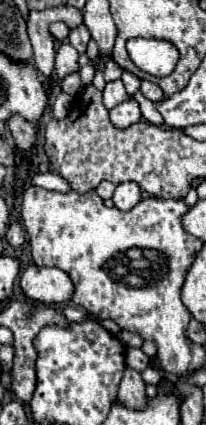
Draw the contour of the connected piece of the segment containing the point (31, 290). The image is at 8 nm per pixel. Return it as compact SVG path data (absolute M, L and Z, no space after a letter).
M31 265L21 275L21 289L29 299L35 299L43 305L67 303L73 297L71 277L57 267L37 267Z

